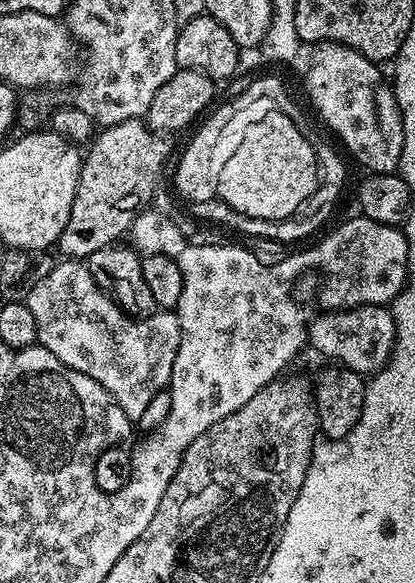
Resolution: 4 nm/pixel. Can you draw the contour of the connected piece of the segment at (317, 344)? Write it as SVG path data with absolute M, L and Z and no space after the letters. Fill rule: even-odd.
M358 305L355 309L319 314L308 324L308 345L337 366L353 369L361 375L378 373L396 348L392 310L383 305Z

